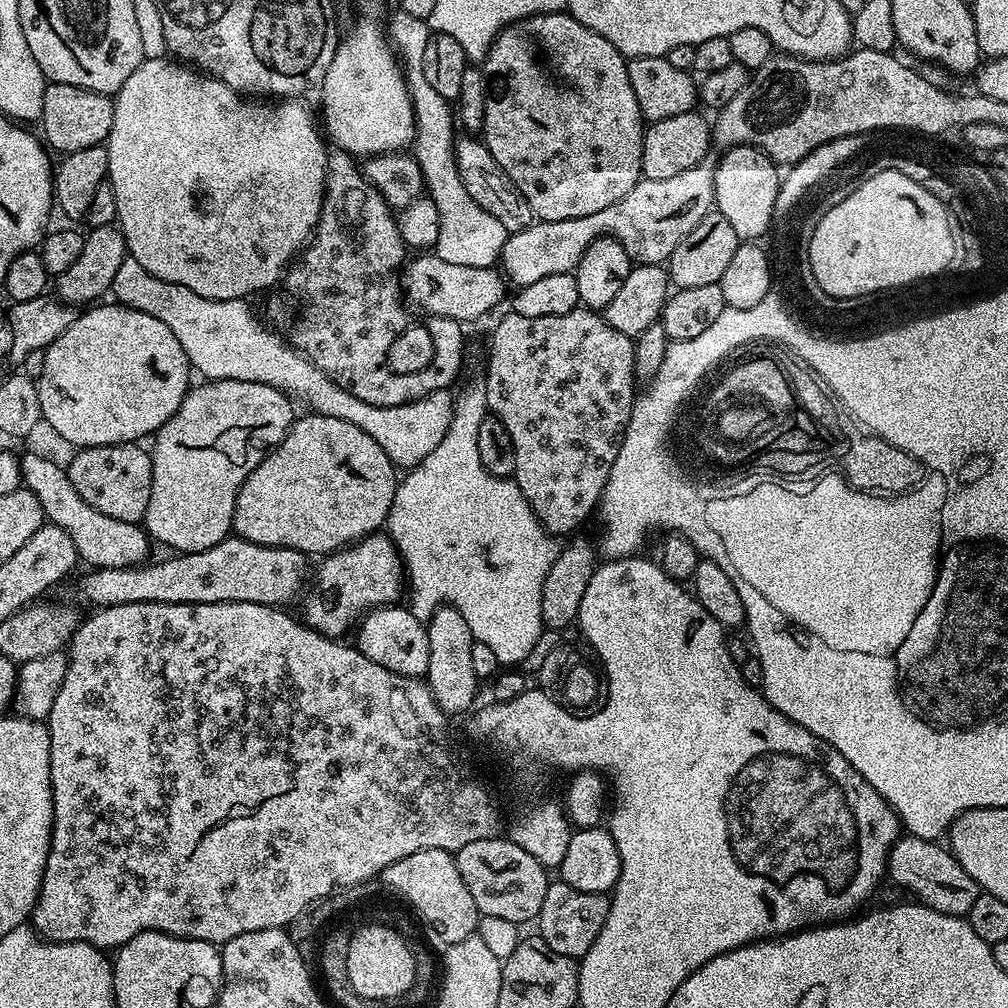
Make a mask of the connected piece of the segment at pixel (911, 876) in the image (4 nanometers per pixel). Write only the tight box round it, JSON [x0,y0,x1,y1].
[886,834,982,918]

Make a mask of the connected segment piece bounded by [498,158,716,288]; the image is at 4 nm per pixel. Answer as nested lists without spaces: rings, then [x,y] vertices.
[[[705,158],[700,164],[690,166],[690,170],[684,170],[682,174],[674,174],[674,178],[658,178],[657,180],[641,180],[636,183],[634,190],[626,194],[618,202],[606,206],[606,210],[598,210],[594,214],[586,214],[586,218],[566,218],[562,222],[550,222],[549,220],[536,220],[527,228],[518,230],[509,235],[504,243],[504,249],[500,252],[498,261],[505,277],[513,280],[516,288],[530,286],[530,282],[539,282],[550,274],[575,273],[578,262],[582,262],[582,254],[590,242],[594,242],[599,236],[614,238],[626,250],[626,254],[636,264],[663,265],[674,254],[678,242],[706,218],[708,212],[713,211],[716,195],[714,194],[714,174],[716,165],[711,159]]]

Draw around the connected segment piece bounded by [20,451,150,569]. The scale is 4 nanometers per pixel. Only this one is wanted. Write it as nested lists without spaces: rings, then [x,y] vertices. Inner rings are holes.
[[[25,451],[20,456],[20,469],[24,475],[23,487],[29,488],[34,498],[38,498],[45,521],[56,524],[62,530],[66,530],[66,534],[70,534],[77,557],[83,563],[85,560],[89,569],[130,568],[143,565],[149,559],[147,556],[150,537],[143,527],[140,524],[110,518],[110,514],[102,514],[86,502],[82,502],[65,469],[30,451]]]

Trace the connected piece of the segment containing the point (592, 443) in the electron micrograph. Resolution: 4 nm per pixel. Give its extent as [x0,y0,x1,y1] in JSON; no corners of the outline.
[482,307,638,538]

